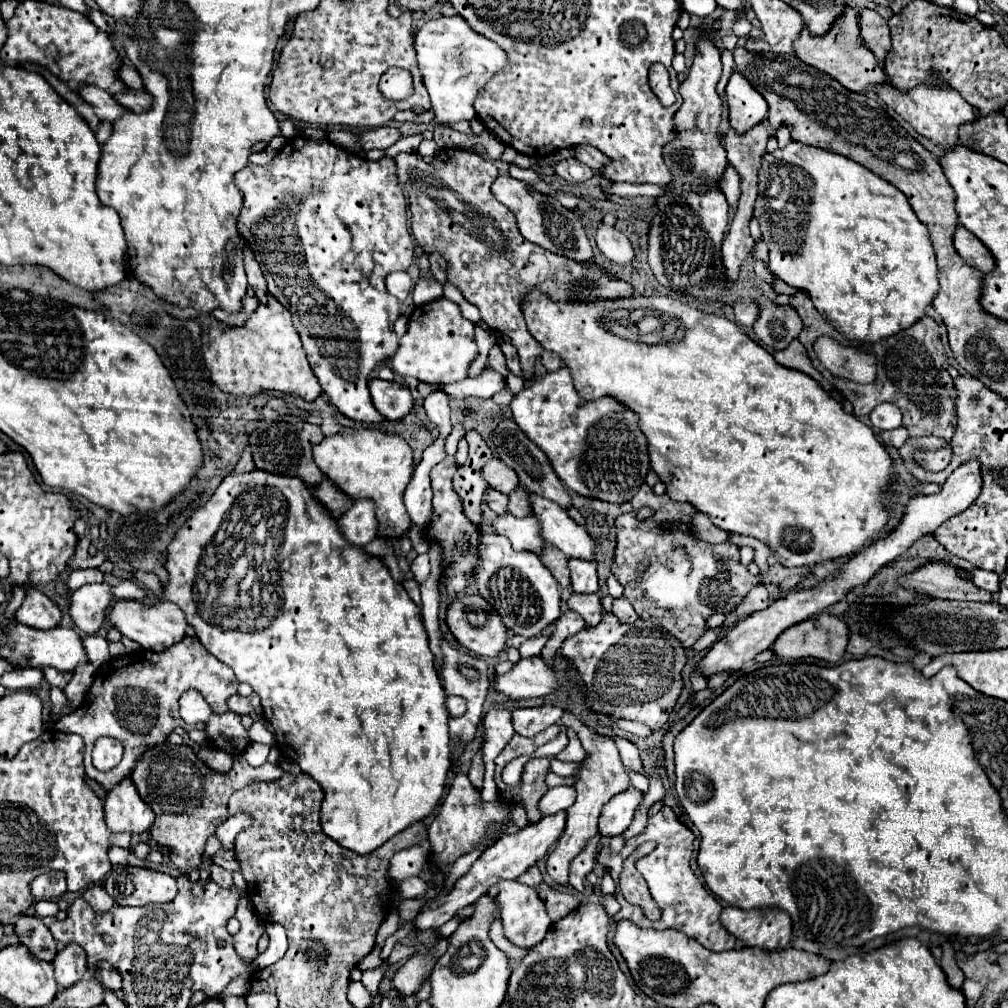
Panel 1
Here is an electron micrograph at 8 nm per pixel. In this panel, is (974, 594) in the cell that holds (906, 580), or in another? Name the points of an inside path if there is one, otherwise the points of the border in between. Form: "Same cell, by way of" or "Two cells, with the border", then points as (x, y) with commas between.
Same cell, by way of (913, 579), (959, 583)

